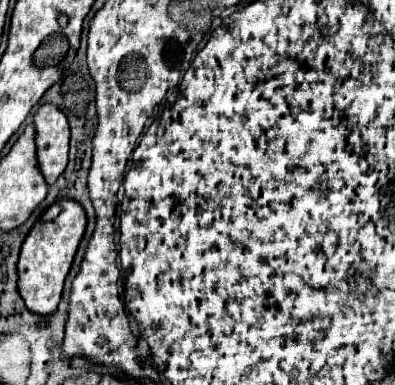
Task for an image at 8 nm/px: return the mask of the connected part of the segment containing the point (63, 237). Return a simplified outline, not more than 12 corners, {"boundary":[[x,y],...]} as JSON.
{"boundary":[[62,200],[36,222],[18,260],[18,292],[38,316],[56,312],[86,228]]}

